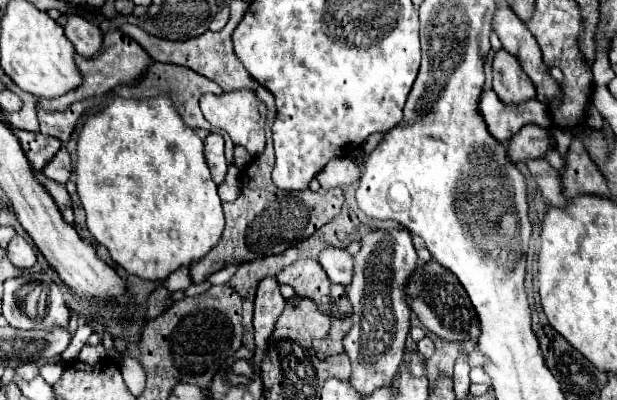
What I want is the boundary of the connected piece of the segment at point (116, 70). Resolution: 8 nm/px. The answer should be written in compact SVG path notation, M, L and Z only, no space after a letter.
M110 30L110 32L106 32L106 34L104 34L102 48L100 48L94 56L86 58L86 56L82 56L82 54L76 52L76 54L74 54L74 62L76 62L76 66L78 66L78 70L80 70L80 74L82 74L82 84L80 84L78 88L70 90L68 94L56 98L56 100L44 100L44 98L42 98L42 100L40 100L40 108L48 110L48 112L62 112L62 110L66 110L72 102L102 96L102 94L106 94L108 90L112 90L114 86L118 86L118 84L126 84L126 82L132 82L134 78L140 78L140 76L144 74L144 68L146 68L148 64L152 64L150 56L144 52L144 48L142 48L138 42L134 42L132 38L128 38L126 34L122 34L120 30Z

